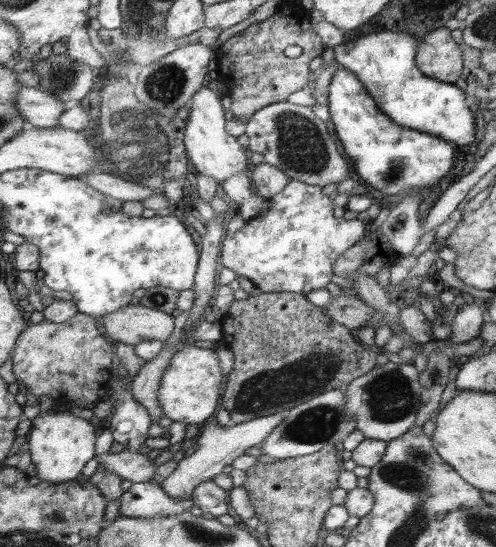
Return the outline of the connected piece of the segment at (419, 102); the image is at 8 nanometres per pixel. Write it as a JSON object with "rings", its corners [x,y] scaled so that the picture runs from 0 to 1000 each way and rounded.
{"rings":[[[756,59],[756,62],[740,62],[716,77],[704,80],[690,79],[673,86],[675,113],[688,122],[704,126],[716,133],[734,154],[740,166],[758,183],[764,197],[780,212],[790,216],[794,227],[810,234],[829,234],[845,238],[845,241],[865,243],[873,249],[889,250],[897,258],[921,263],[921,267],[952,263],[958,256],[958,216],[950,208],[950,201],[942,197],[942,183],[938,183],[938,168],[919,154],[881,146],[879,141],[865,141],[839,117],[839,101],[849,73],[829,66],[829,62],[800,62],[800,59]]]}

